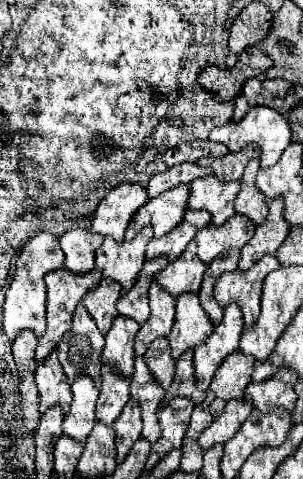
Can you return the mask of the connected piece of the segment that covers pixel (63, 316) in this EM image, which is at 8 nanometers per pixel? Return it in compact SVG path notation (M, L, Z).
M67 268L53 270L45 276L45 284L47 284L47 330L39 338L37 352L35 352L37 360L43 360L59 344L61 336L71 328L71 318L73 318L75 306L81 302L85 292L89 292L91 288L95 288L99 284L99 280L101 280L101 272L97 272L97 268L93 268L93 272L85 272L85 276L73 276L73 272L69 272Z

